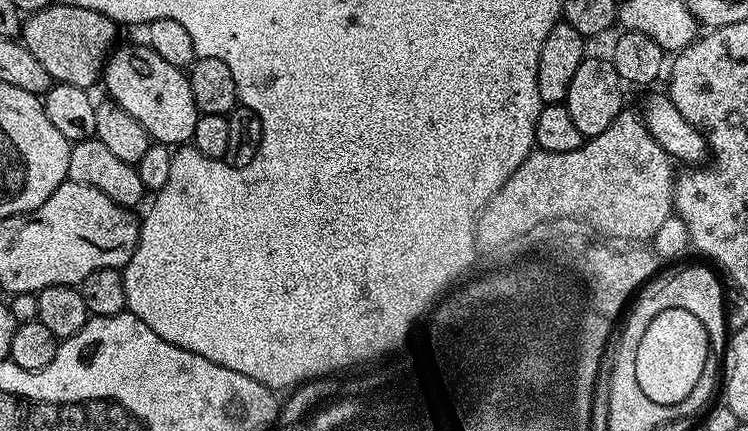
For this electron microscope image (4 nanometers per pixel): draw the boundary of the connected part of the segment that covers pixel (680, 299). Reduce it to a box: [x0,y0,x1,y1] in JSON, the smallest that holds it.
[632,265,728,354]

